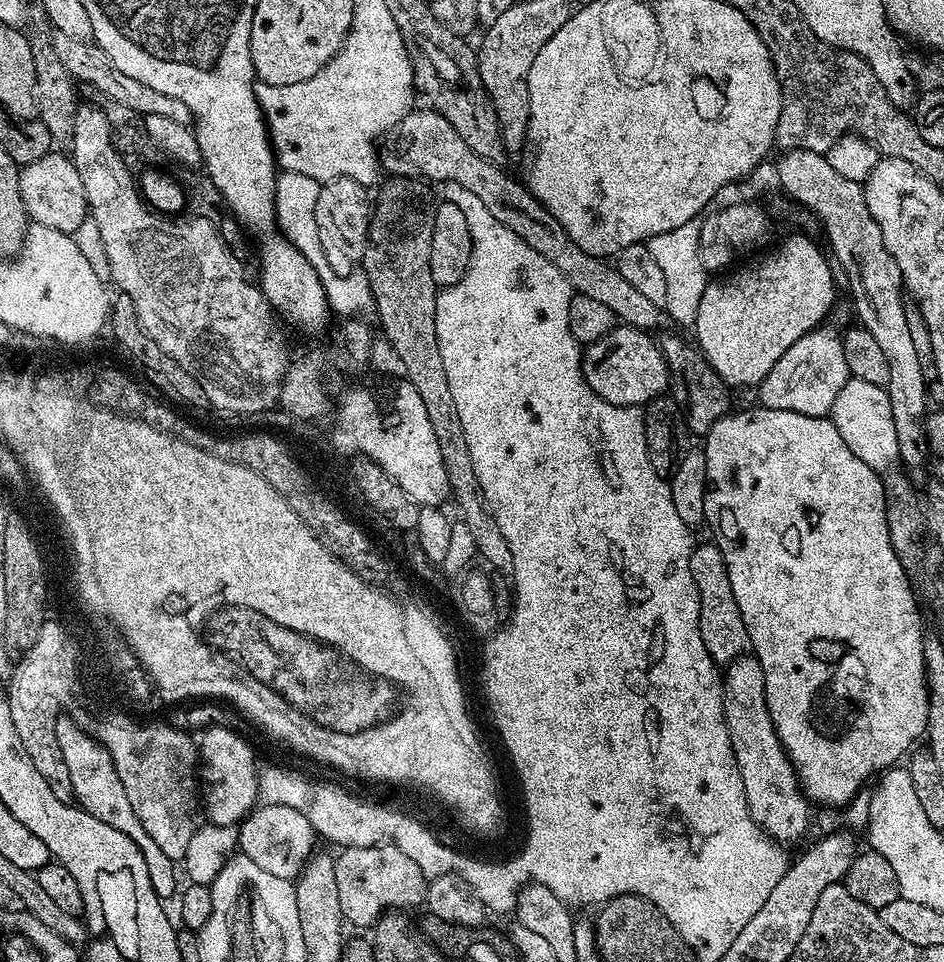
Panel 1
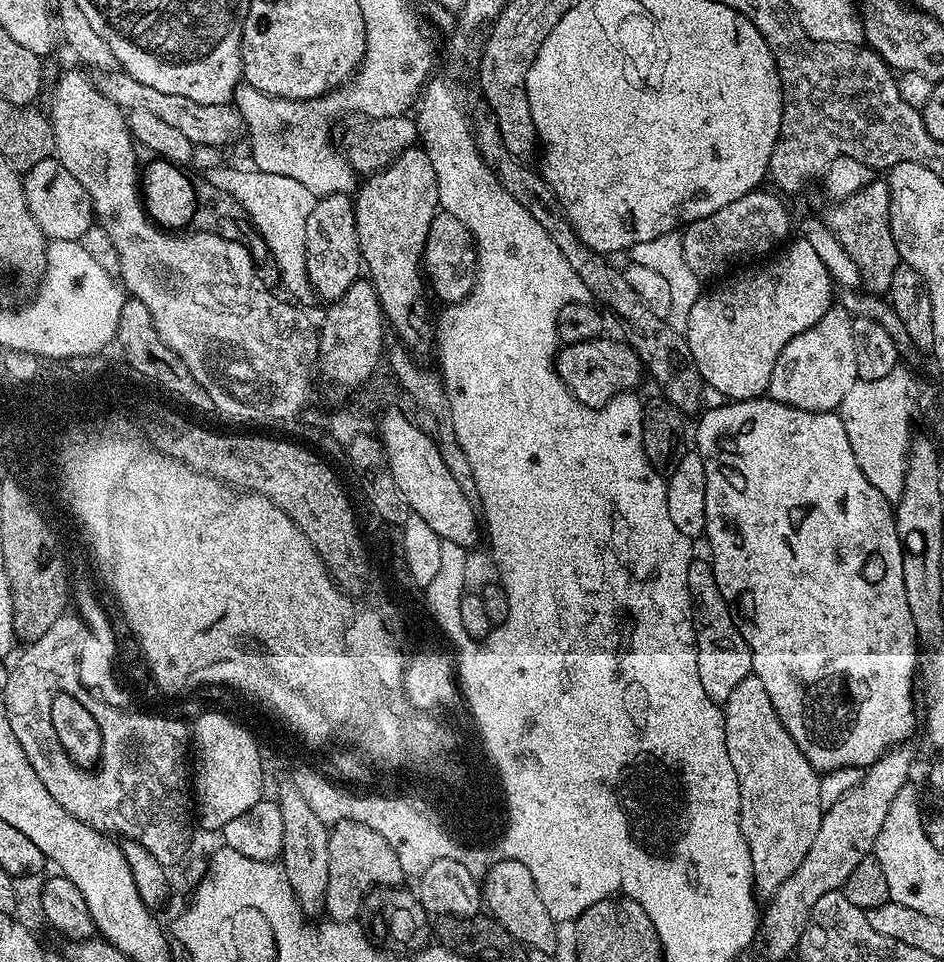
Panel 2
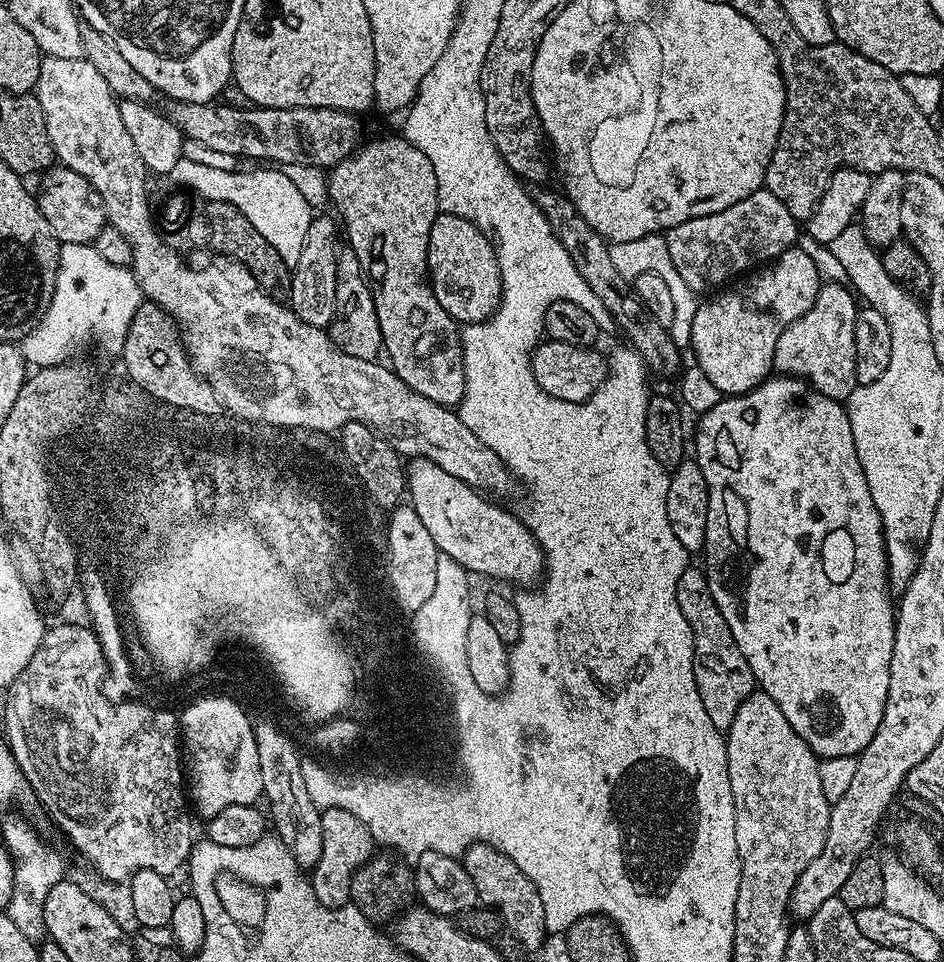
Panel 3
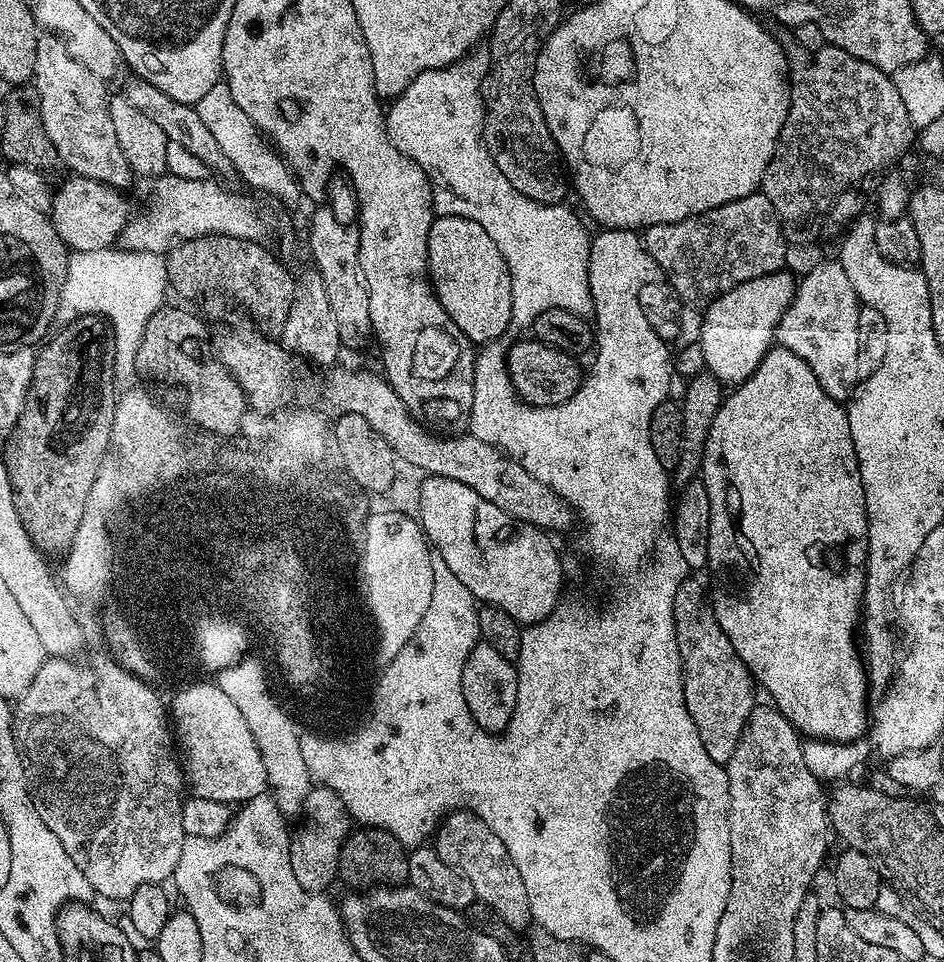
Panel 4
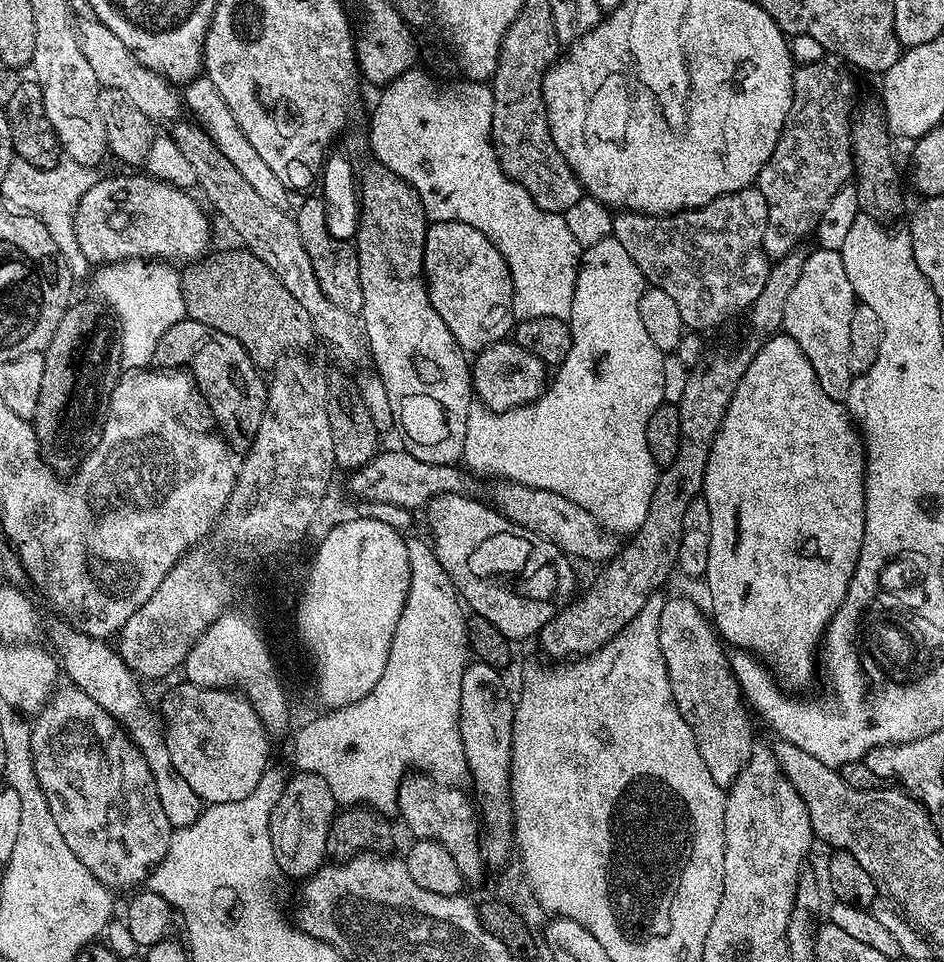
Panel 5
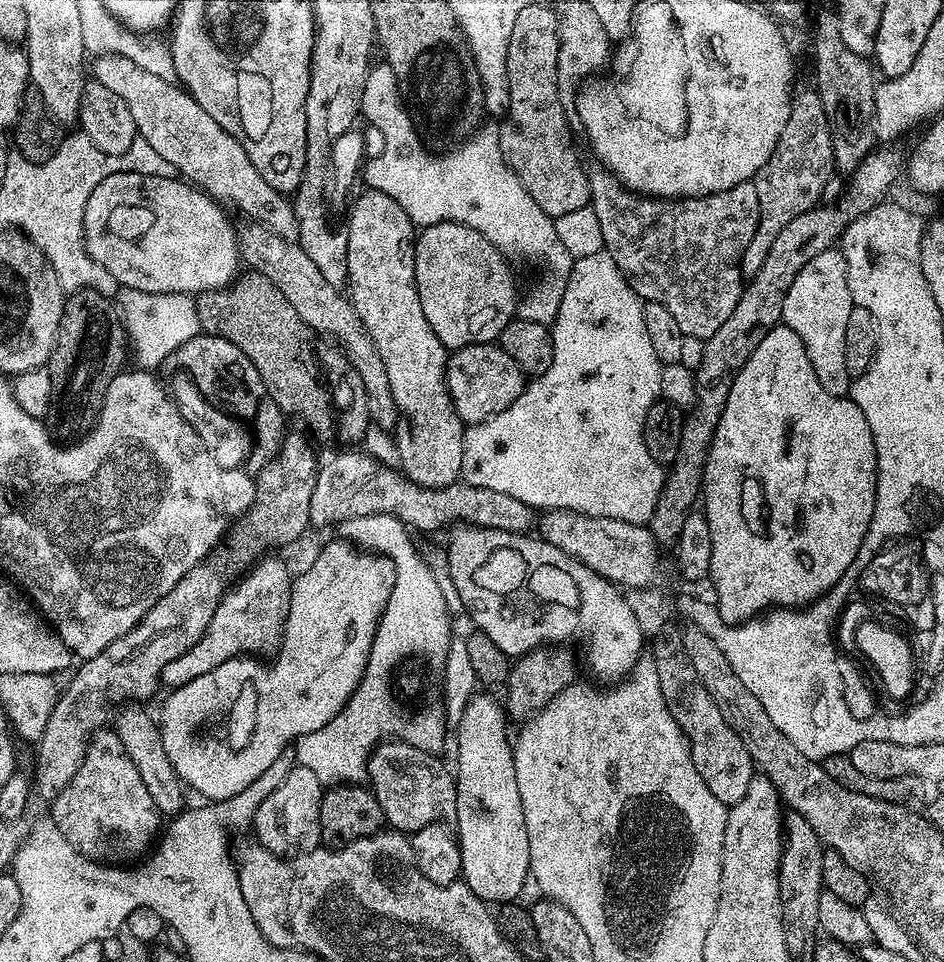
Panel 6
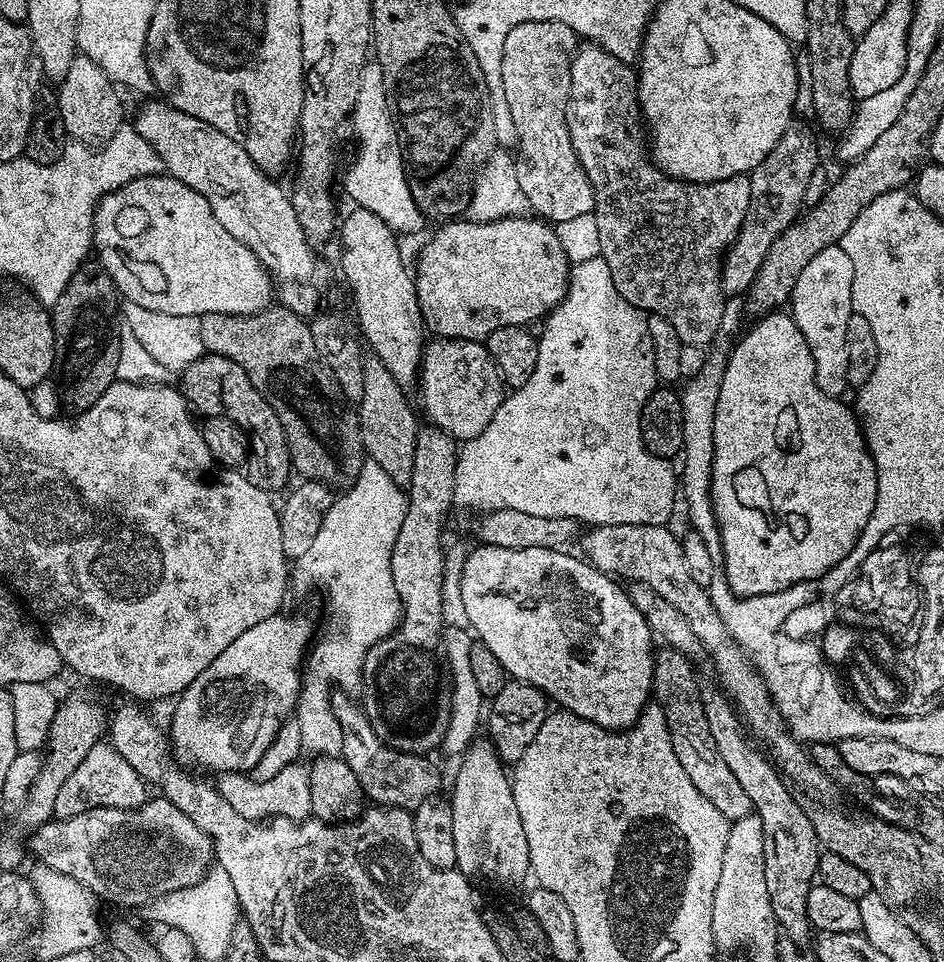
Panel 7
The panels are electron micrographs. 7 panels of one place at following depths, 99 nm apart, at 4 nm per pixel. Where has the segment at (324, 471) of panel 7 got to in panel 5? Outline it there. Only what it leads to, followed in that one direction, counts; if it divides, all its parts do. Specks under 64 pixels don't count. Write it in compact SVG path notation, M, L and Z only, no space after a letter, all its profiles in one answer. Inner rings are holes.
M239 251L220 252L217 256L209 255L199 262L189 263L183 269L180 285L184 311L187 319L202 322L214 330L222 330L222 334L230 334L230 338L237 340L247 350L248 357L257 368L268 370L281 359L282 354L304 350L300 348L306 347L314 340L312 319L310 314L306 314L306 310L302 310L302 306L298 306L298 298L294 298L294 294L290 294L290 290L286 290L286 286L278 282L278 278L270 270L270 266L266 266L266 262L259 260L253 252Z

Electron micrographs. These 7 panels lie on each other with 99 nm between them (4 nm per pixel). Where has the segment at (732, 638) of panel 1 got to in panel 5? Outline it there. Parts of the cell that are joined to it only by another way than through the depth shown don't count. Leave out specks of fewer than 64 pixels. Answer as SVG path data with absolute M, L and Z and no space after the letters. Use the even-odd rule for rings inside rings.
M684 596L664 600L658 622L658 642L662 646L674 702L694 734L698 754L702 754L710 778L727 790L738 778L742 766L746 766L754 747L749 709L732 676L729 653L705 609L703 612L694 601Z

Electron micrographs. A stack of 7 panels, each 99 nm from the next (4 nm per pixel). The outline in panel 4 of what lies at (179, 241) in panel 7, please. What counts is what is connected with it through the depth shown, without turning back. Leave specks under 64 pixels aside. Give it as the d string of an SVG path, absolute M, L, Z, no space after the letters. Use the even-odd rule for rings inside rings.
M69 175L69 180L50 196L50 219L58 238L72 252L102 250L117 243L122 230L128 224L134 209L128 205L125 193L119 188L98 182L94 178Z

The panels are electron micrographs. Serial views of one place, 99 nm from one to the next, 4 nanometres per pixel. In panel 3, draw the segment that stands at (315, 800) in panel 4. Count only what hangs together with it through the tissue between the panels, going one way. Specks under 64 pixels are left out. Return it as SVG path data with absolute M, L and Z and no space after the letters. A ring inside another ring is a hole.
M325 808L321 811L322 822L322 858L310 869L310 879L314 898L322 906L341 908L349 903L348 891L354 874L374 855L374 841L370 830L350 810Z

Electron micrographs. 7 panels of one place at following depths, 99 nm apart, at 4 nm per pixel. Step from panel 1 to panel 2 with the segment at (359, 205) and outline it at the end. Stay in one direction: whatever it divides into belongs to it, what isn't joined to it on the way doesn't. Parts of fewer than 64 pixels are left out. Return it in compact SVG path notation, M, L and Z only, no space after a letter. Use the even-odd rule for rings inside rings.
M335 192L317 199L313 213L306 223L305 266L311 291L316 291L325 302L339 298L361 275L356 210L349 193Z

